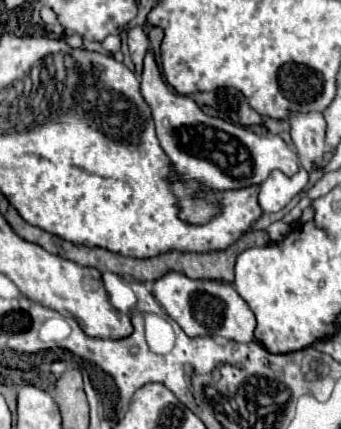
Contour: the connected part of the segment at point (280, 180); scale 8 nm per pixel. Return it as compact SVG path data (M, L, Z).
M300 168L300 172L290 178L274 170L268 176L268 180L260 186L260 194L258 194L260 208L264 212L278 212L306 186L308 186L308 172L304 168Z

